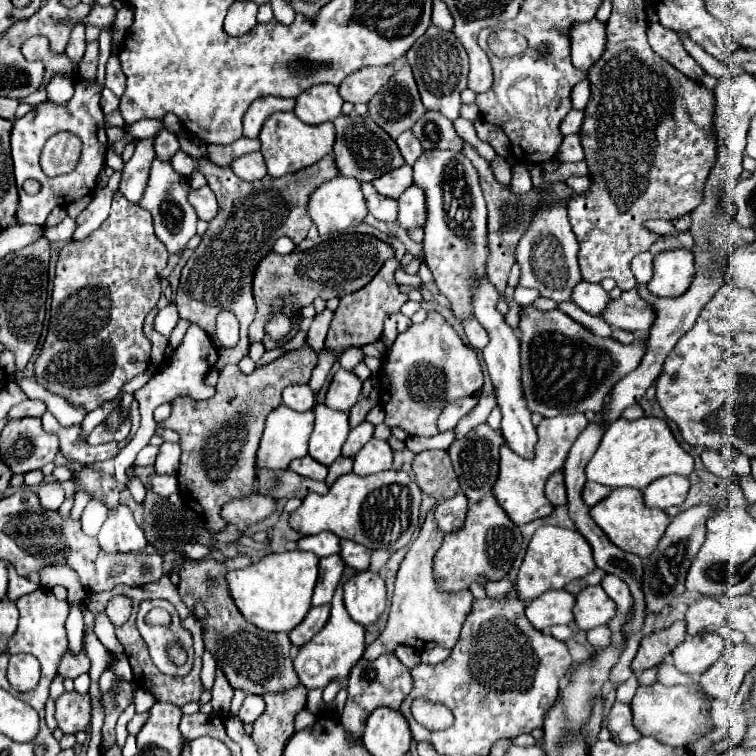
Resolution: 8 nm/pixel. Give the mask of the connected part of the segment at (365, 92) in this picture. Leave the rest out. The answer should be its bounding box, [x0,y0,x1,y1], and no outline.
[340,65,396,103]

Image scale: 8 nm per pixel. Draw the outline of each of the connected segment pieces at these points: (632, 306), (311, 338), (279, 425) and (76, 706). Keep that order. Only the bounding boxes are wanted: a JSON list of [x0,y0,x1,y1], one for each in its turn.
[[602,289,654,333],[308,311,332,351],[258,405,314,469],[56,691,90,735]]

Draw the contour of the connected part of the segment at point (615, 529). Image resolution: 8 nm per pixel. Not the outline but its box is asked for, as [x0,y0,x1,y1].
[590,487,668,557]

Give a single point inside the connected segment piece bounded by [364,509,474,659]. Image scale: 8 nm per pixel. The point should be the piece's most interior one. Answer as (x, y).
(419, 610)

